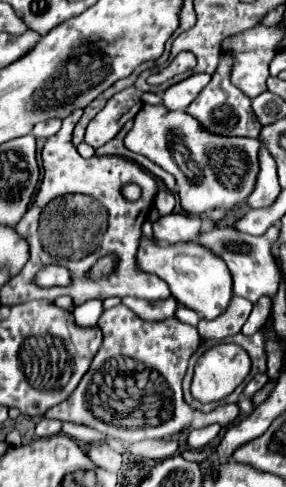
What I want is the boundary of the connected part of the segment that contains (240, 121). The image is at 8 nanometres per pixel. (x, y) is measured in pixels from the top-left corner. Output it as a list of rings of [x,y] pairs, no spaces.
[[[222,57],[218,69],[214,71],[210,83],[200,91],[200,95],[186,107],[190,115],[194,115],[206,129],[220,135],[236,135],[236,137],[258,137],[260,123],[254,117],[250,107],[250,99],[232,85],[228,73],[232,73],[232,57]]]

